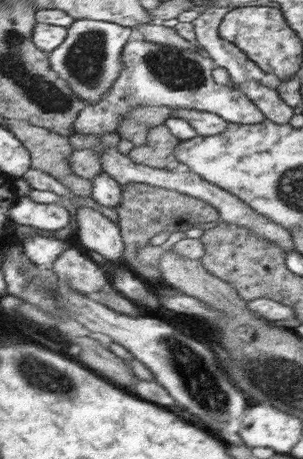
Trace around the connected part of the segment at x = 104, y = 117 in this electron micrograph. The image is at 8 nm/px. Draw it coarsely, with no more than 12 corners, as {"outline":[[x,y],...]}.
{"outline":[[146,40],[122,46],[120,74],[82,108],[74,132],[115,132],[138,106],[210,112],[227,123],[265,115],[214,82],[212,60]]}

